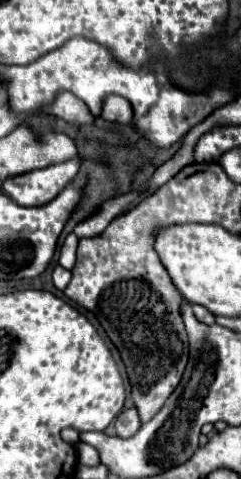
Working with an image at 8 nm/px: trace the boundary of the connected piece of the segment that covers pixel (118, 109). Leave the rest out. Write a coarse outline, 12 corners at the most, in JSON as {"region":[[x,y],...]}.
{"region":[[105,96],[101,118],[129,124],[133,110],[121,96]]}

